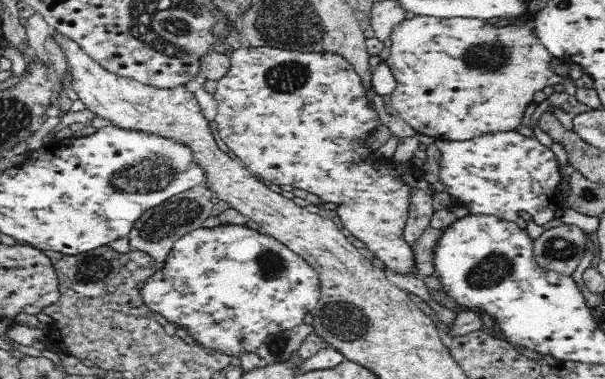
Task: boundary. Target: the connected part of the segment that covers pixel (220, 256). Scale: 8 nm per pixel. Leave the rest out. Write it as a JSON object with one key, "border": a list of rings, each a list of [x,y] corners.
{"border":[[[245,224],[193,229],[173,243],[160,266],[140,289],[142,303],[154,313],[166,317],[170,323],[180,325],[180,333],[190,335],[196,340],[196,346],[233,357],[239,357],[240,353],[257,352],[268,335],[301,325],[304,317],[317,307],[320,300],[318,272],[281,241]]]}

